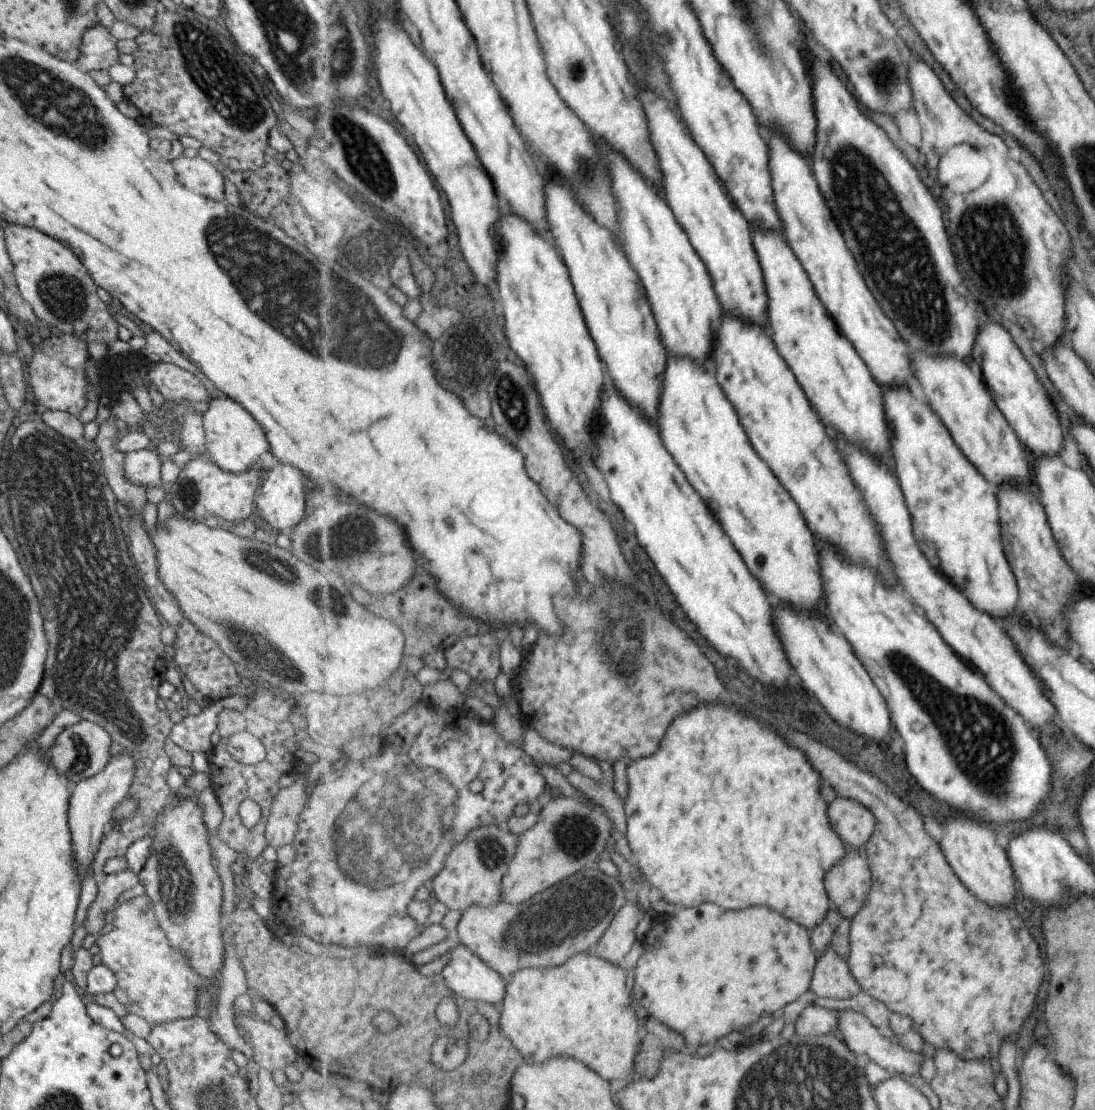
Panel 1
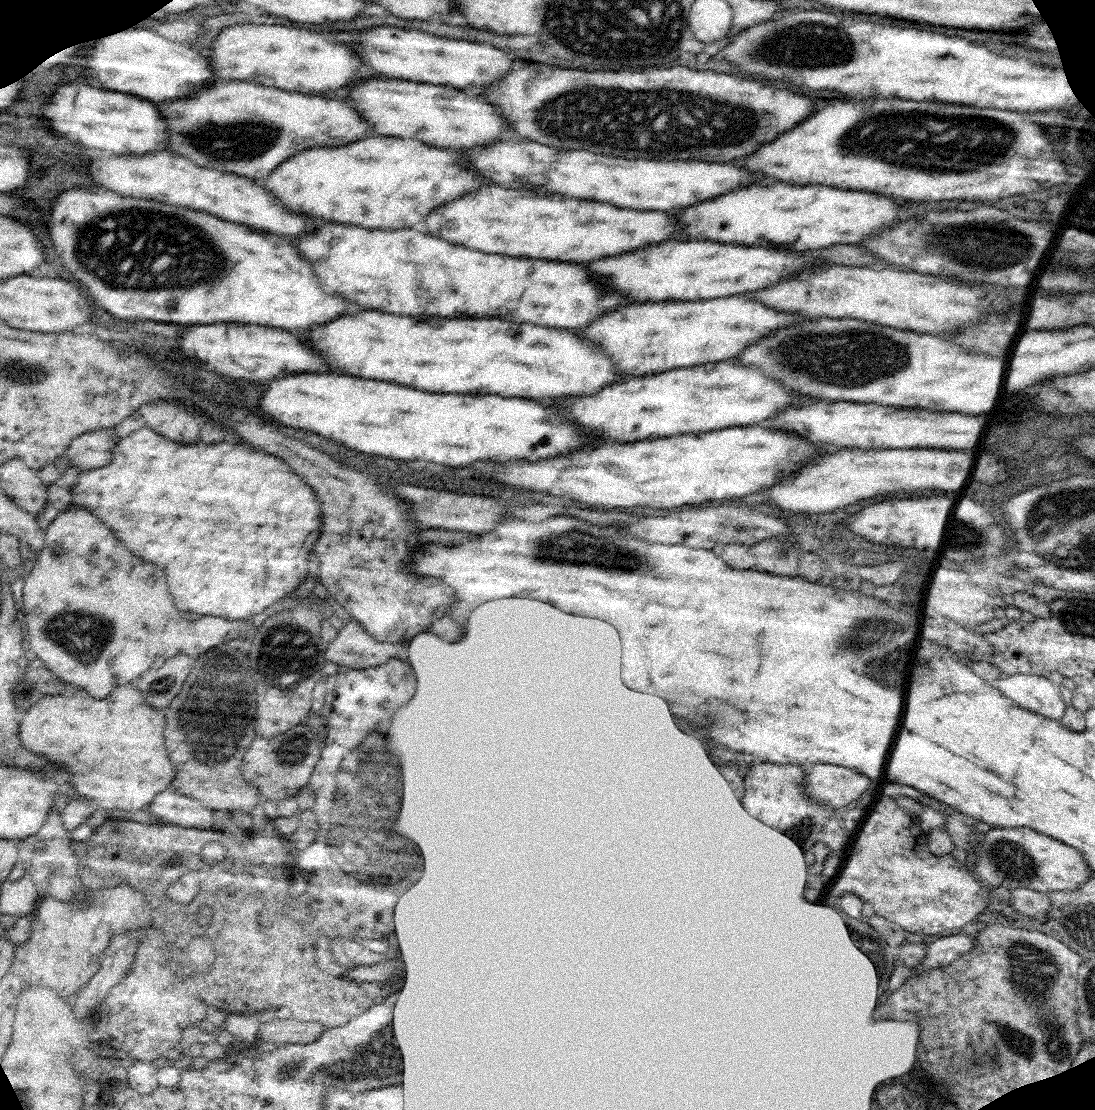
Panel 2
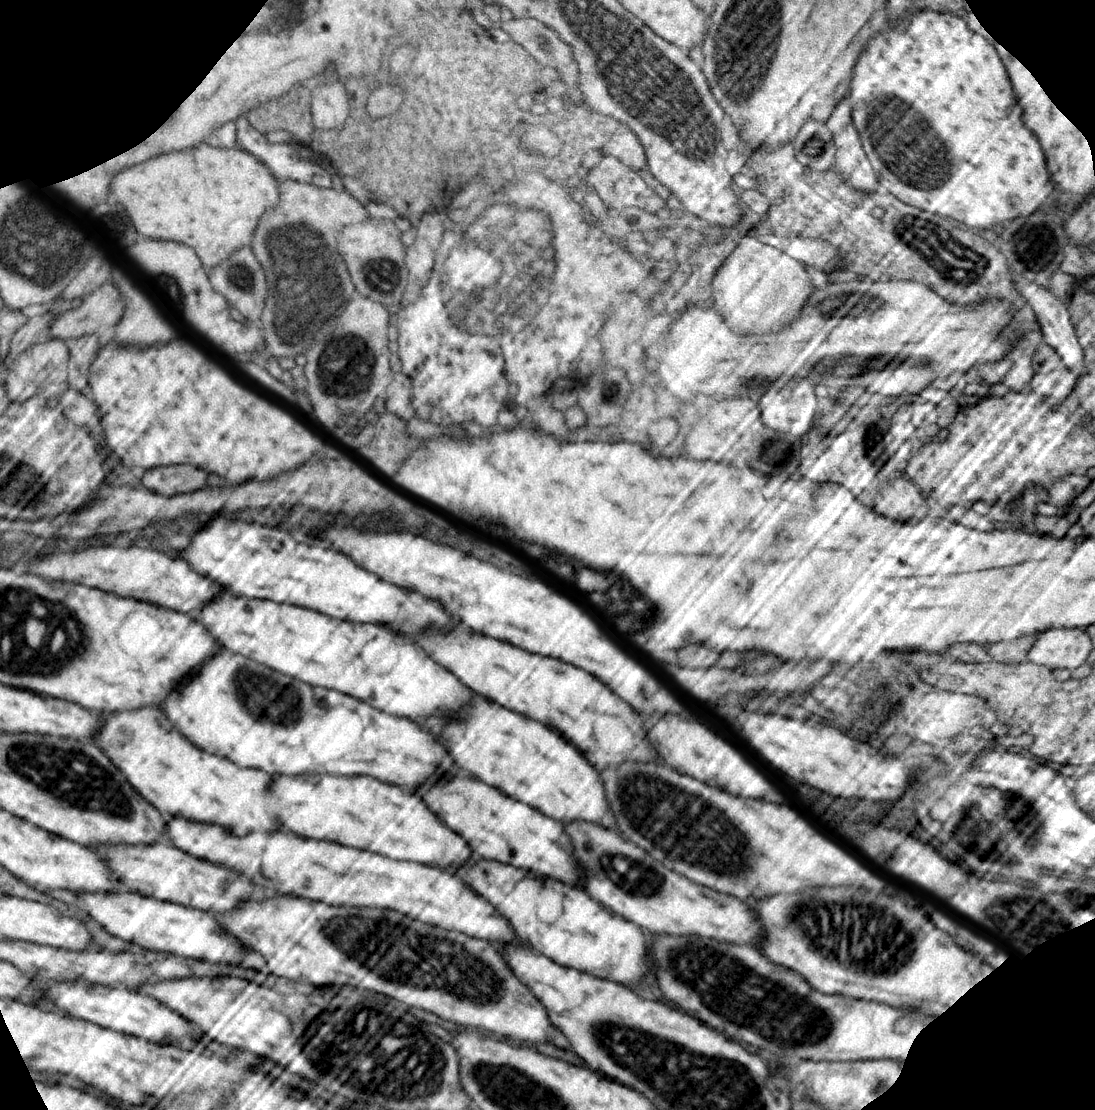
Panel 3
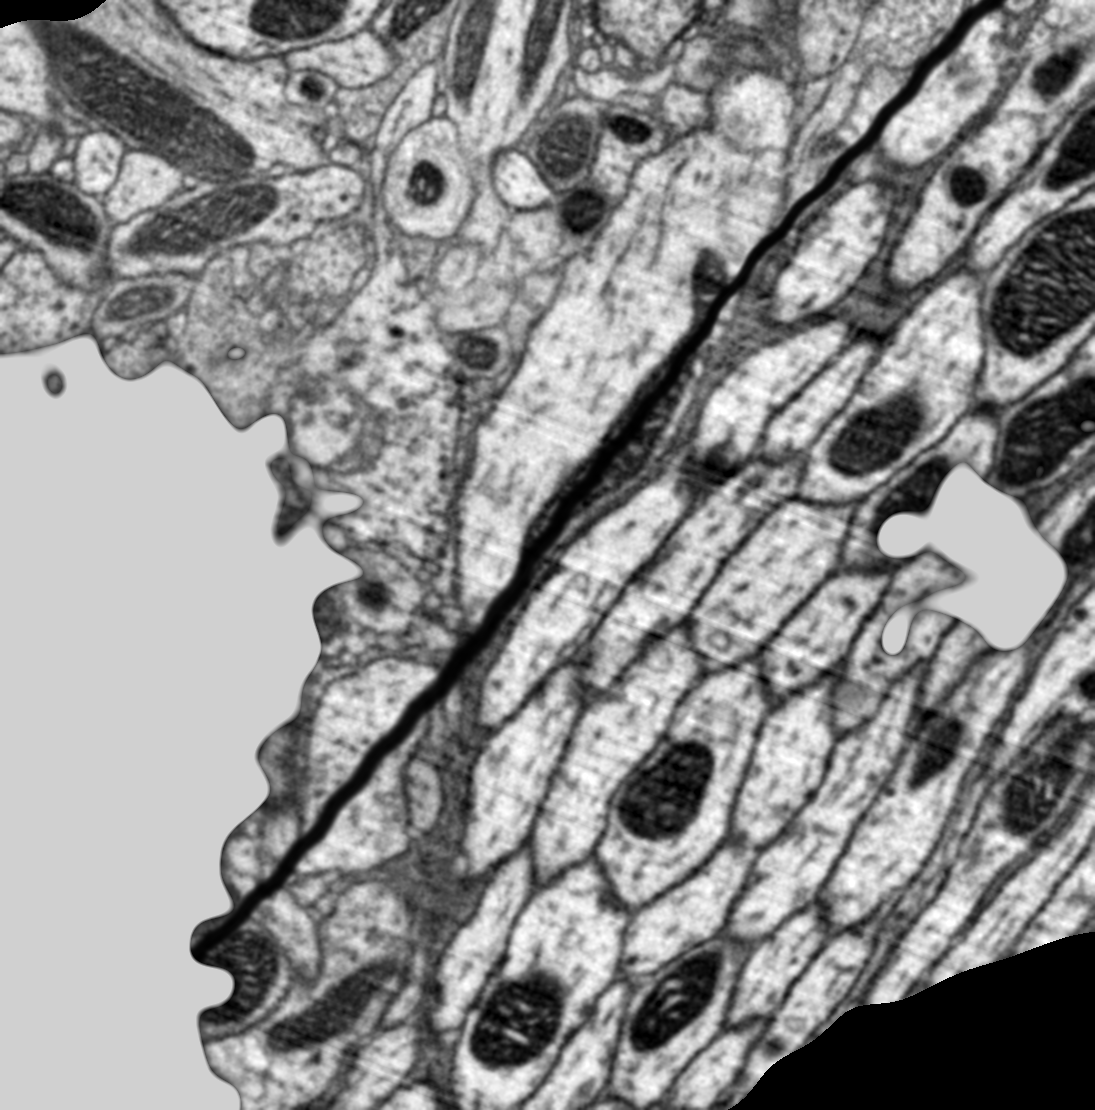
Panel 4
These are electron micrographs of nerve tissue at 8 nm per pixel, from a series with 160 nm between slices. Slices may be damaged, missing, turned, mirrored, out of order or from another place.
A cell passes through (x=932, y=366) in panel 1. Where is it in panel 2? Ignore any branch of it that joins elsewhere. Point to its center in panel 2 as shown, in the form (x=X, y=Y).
(x=437, y=115)

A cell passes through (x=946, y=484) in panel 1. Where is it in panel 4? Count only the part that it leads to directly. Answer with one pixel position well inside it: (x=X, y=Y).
(x=691, y=915)

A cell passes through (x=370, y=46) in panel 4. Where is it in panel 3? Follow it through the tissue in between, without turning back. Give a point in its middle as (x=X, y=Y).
(x=851, y=160)

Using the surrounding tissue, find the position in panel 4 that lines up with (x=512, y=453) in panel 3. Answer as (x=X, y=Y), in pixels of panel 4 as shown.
(x=510, y=467)

